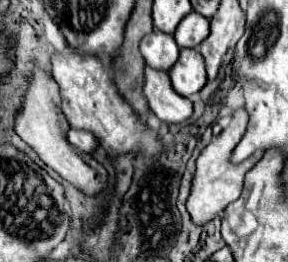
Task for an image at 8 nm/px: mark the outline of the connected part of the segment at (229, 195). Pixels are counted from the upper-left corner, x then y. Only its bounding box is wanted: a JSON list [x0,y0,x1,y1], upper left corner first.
[187,108,263,226]

